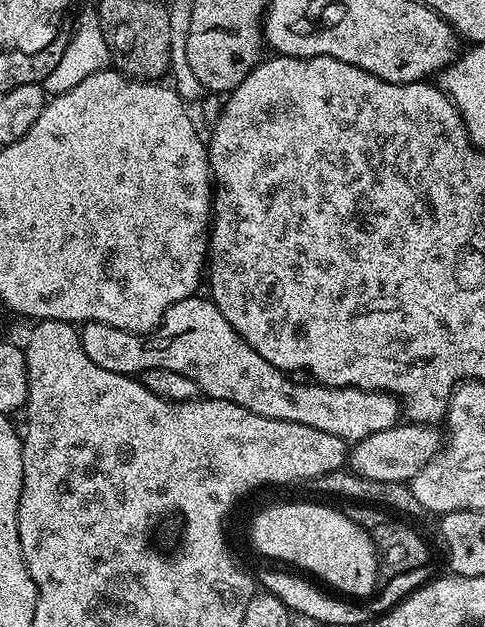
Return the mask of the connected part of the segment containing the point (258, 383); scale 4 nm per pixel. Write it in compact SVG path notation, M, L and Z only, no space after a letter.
M186 297L181 303L173 303L173 307L167 309L165 323L149 333L126 333L105 323L88 321L78 330L79 342L85 347L85 355L89 355L97 367L105 367L105 371L142 375L153 367L165 367L165 371L177 371L193 379L200 394L232 401L269 419L305 423L305 427L329 431L329 435L337 435L348 443L400 424L401 406L390 393L291 382L284 370L261 359L261 355L233 331L229 319L221 315L214 301L203 297Z

